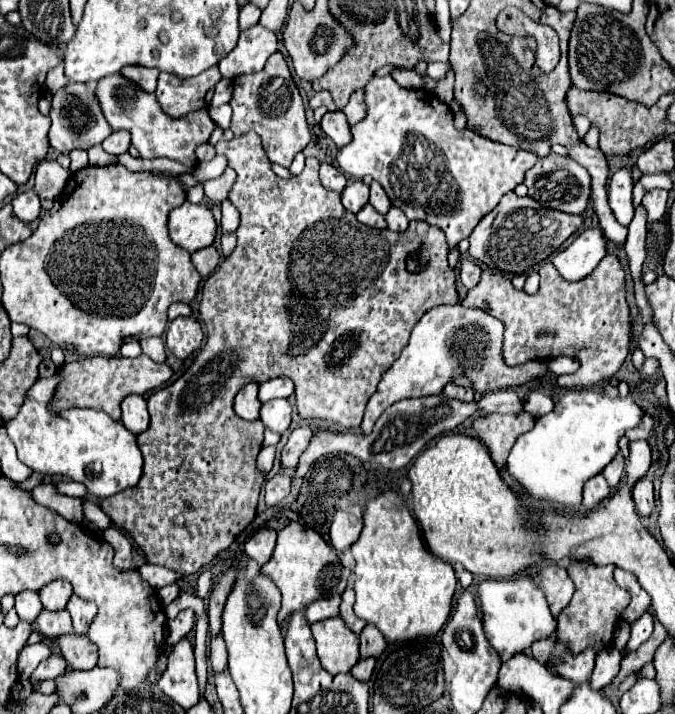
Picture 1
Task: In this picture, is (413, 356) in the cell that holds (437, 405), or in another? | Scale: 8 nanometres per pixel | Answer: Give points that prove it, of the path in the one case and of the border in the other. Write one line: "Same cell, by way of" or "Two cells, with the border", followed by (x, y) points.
Two cells, with the border (363, 434), (368, 435), (373, 430), (375, 421), (393, 403), (403, 399), (442, 394)

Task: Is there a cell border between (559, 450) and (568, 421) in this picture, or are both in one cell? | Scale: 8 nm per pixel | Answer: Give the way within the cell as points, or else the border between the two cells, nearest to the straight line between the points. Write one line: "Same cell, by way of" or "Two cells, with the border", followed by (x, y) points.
Same cell, by way of (555, 436)

